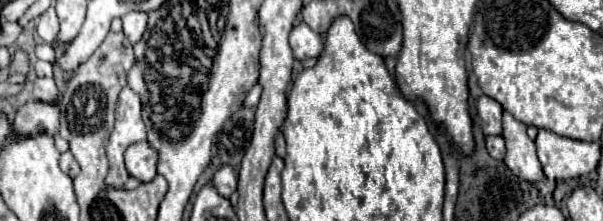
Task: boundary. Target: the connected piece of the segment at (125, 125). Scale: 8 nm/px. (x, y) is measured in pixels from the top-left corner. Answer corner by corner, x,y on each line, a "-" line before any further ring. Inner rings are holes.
125,86
119,94
115,116
117,116
115,128
113,128
109,144
107,144
109,174
107,174
105,182
113,184
113,186
123,186
129,176
125,170
125,164
123,164
123,154
125,154
127,146
147,138
147,130
141,120
141,100
129,86

